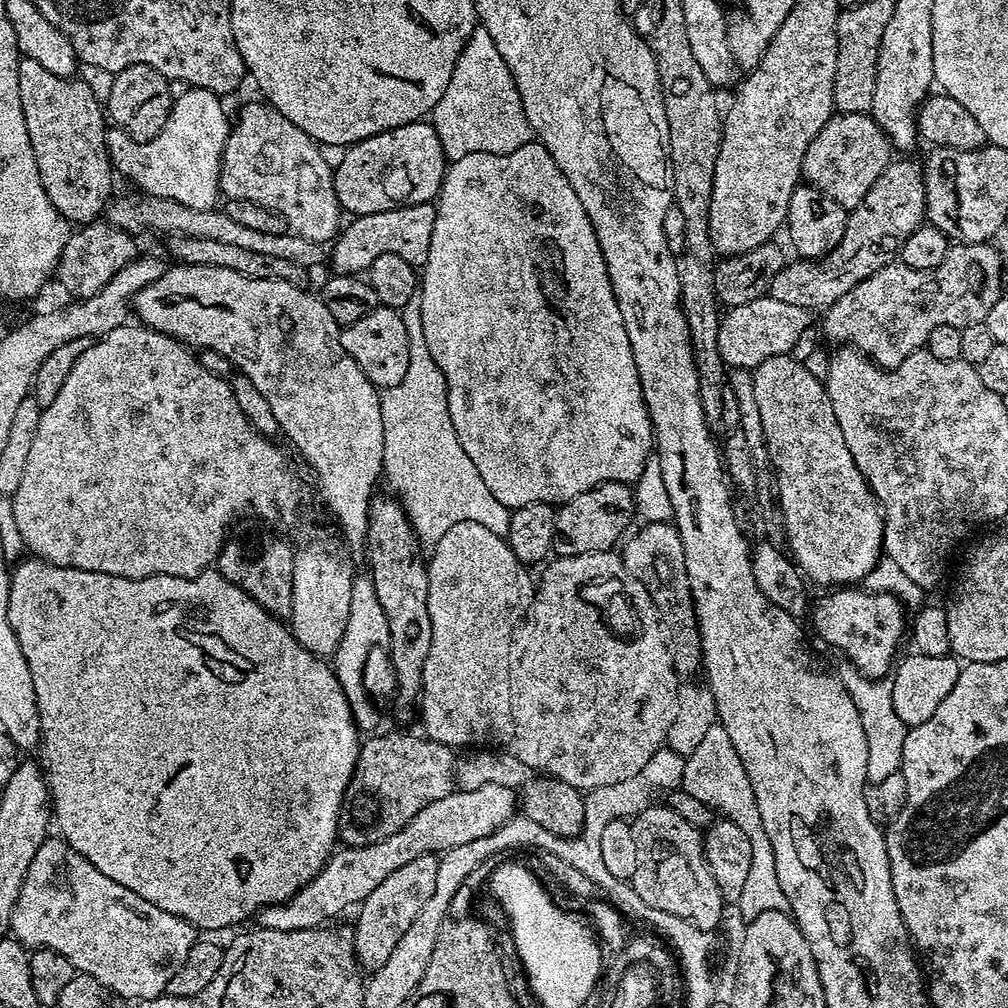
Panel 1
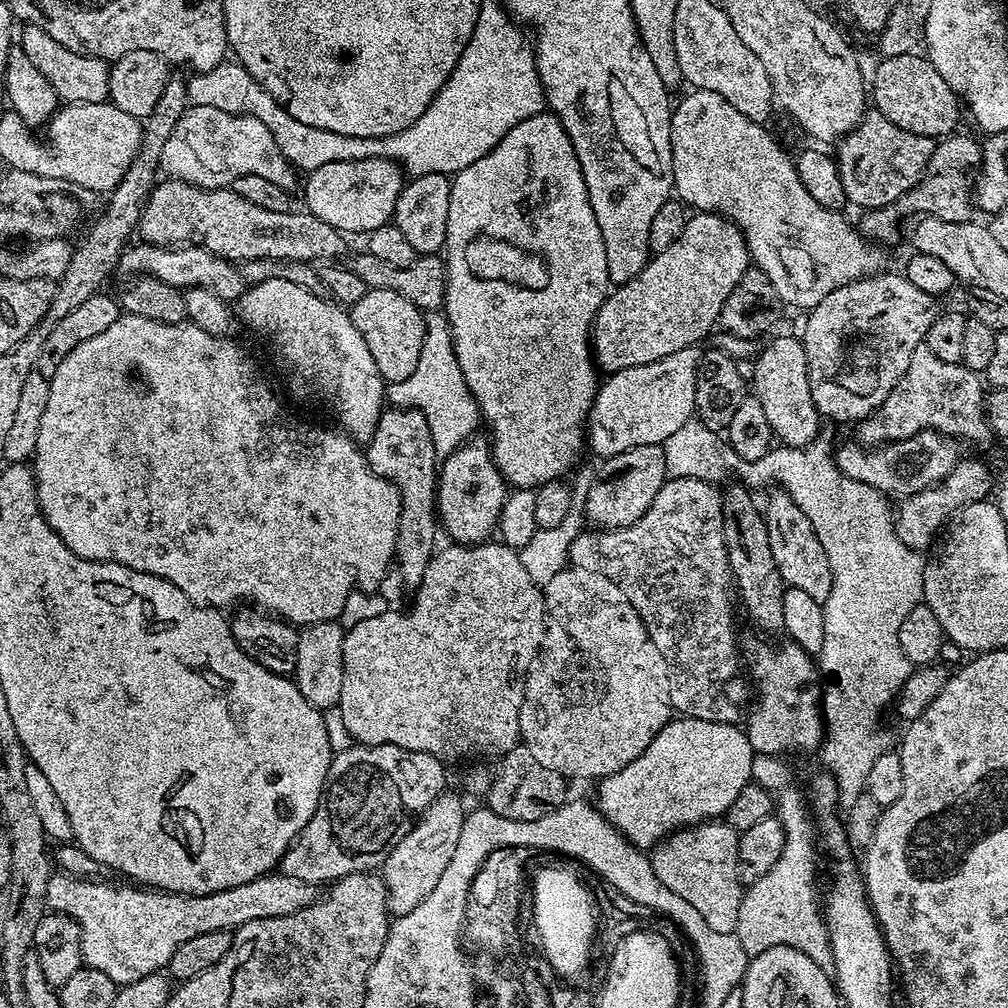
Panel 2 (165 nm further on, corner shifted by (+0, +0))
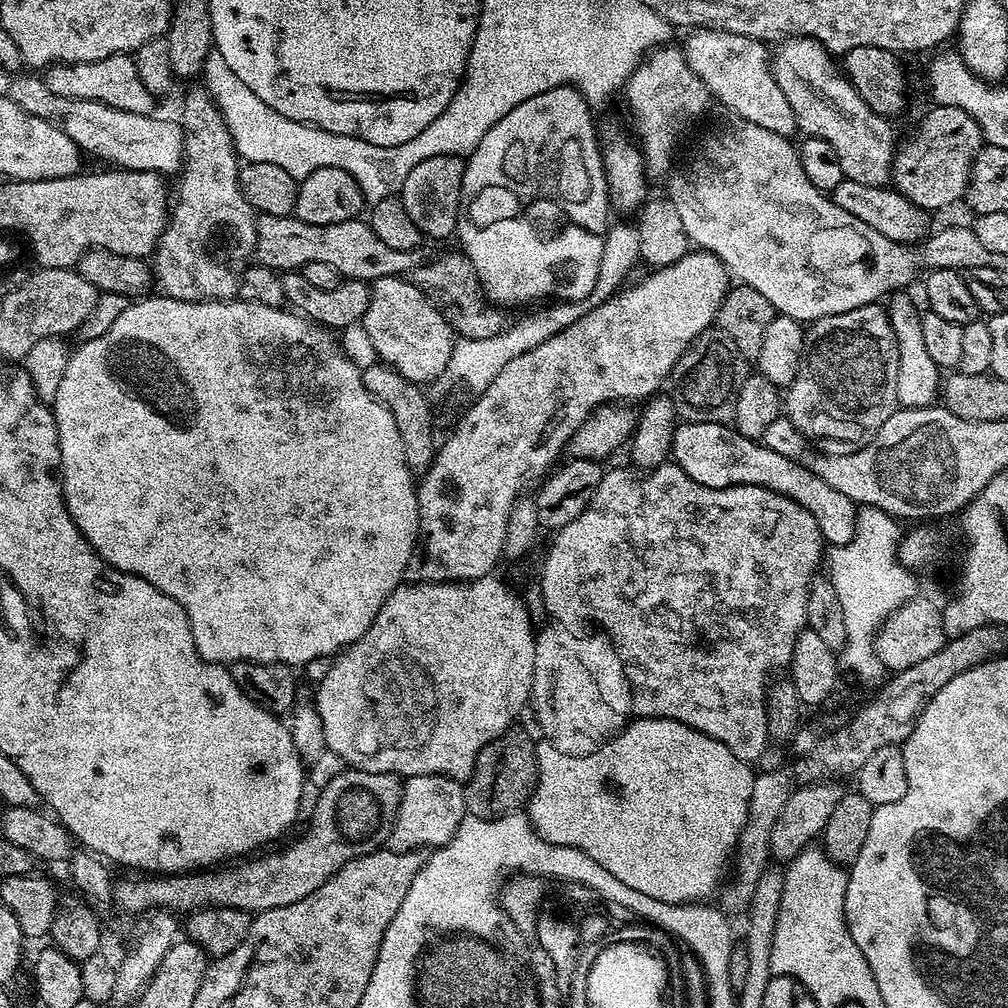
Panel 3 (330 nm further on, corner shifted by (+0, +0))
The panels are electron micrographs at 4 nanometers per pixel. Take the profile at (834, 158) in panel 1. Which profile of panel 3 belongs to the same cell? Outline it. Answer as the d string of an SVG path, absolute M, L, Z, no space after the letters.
M936 104L920 120L916 133L895 149L890 169L890 184L915 208L948 208L955 200L963 201L968 175L982 147L980 127L964 110Z

